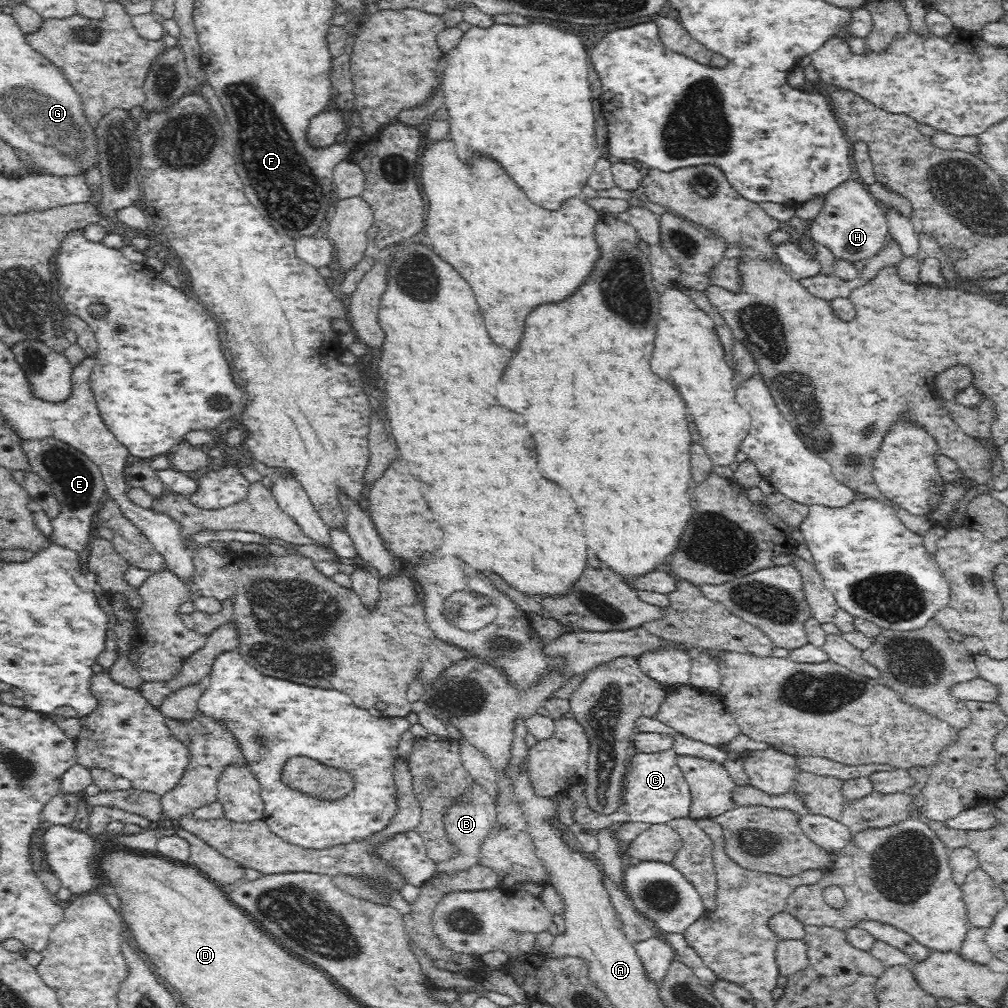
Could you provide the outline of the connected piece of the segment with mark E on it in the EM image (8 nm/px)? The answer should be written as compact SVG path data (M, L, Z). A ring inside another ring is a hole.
M46 436L46 438L19 437L19 440L20 448L22 448L22 452L30 462L31 470L38 473L48 483L51 492L54 493L54 497L58 499L58 514L50 520L53 528L50 537L60 546L68 546L78 552L84 550L88 540L90 540L94 513L98 508L98 504L106 498L106 485L102 480L101 470L83 452L53 436Z

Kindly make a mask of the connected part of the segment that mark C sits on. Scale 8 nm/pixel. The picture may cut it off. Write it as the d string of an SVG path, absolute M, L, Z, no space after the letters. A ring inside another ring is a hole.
M638 732L631 743L632 749L627 764L627 777L620 794L619 809L614 814L600 815L586 808L583 798L583 783L573 785L567 792L571 796L575 811L573 820L583 830L592 832L602 826L617 826L624 822L641 820L650 824L664 824L676 818L686 818L691 813L691 792L689 784L678 767L678 756L674 753L675 737L672 734Z

